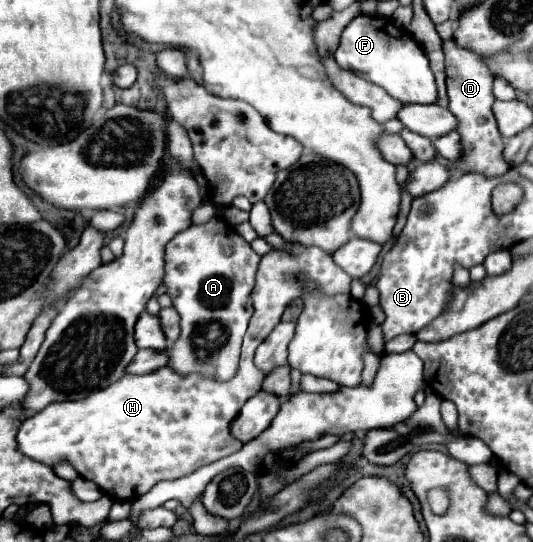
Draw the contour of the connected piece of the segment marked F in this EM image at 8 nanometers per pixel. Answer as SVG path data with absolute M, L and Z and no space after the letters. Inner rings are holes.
M356 16L342 32L340 46L334 52L340 68L352 70L364 80L378 84L402 104L432 104L436 102L436 82L428 58L420 44L392 20L382 16ZM424 96L424 98L416 98Z

